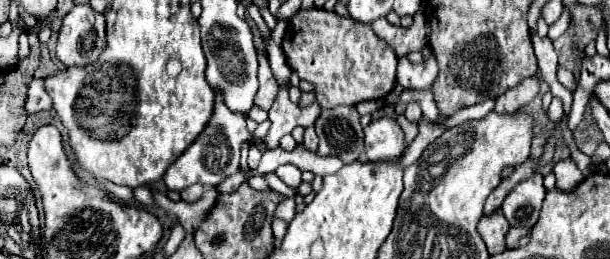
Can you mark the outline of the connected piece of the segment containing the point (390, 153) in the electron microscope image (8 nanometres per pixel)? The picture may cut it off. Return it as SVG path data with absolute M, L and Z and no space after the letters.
M382 117L372 121L366 129L366 155L370 161L394 161L402 157L406 145L404 145L404 133L400 125L394 119Z

